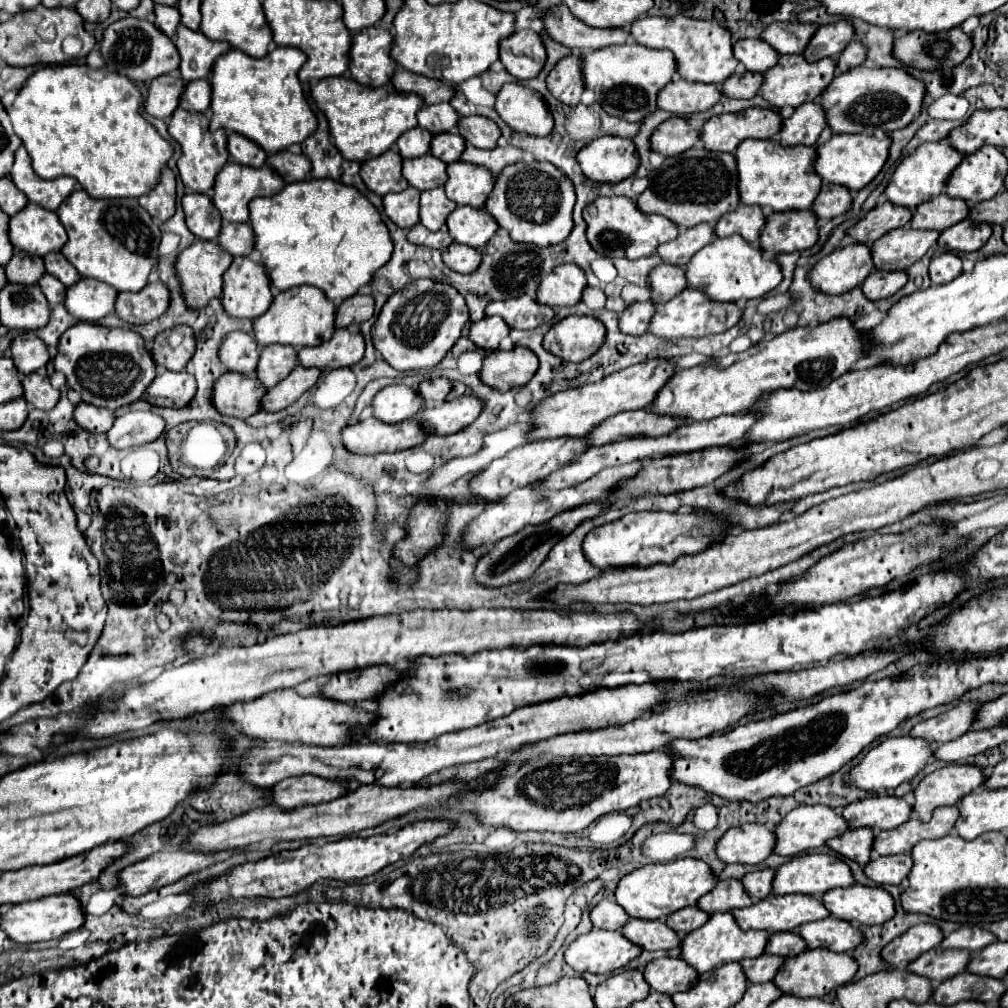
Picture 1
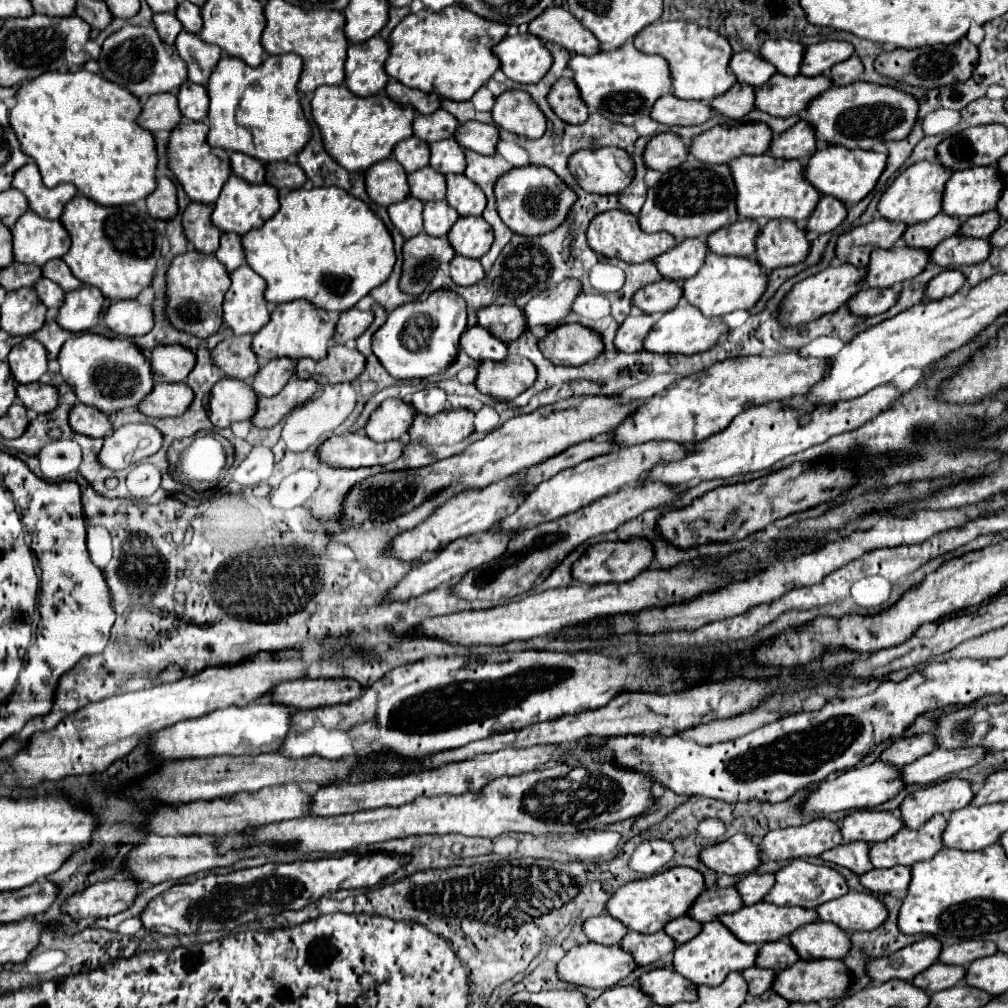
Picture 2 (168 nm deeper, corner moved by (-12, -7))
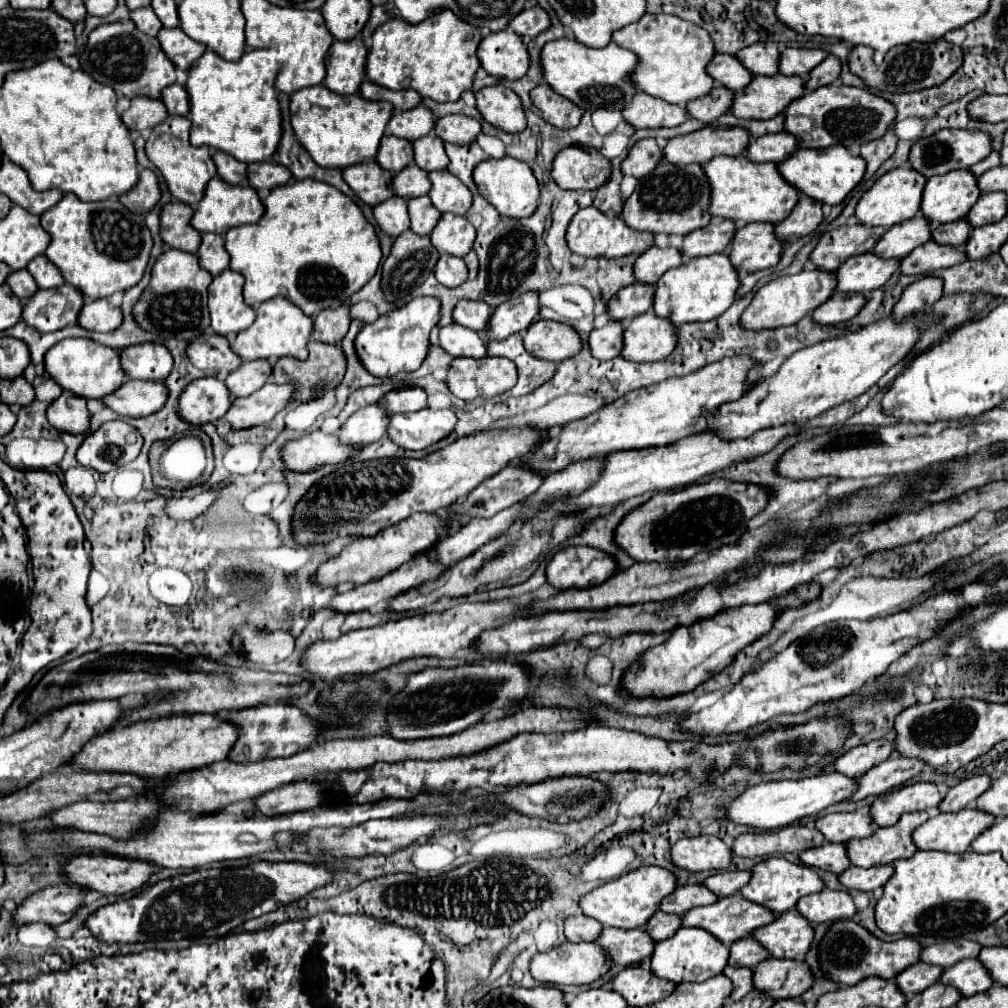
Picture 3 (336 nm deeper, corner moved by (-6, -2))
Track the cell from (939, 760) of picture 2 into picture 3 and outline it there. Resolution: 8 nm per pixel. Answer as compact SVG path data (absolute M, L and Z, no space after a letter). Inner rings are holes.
M892 755L890 759L872 767L870 771L866 771L864 775L860 775L856 779L858 787L854 791L854 797L850 797L848 801L860 801L870 795L882 795L886 791L892 791L894 787L898 787L898 785L906 783L908 779L912 779L914 775L918 775L922 769L924 769L922 761Z

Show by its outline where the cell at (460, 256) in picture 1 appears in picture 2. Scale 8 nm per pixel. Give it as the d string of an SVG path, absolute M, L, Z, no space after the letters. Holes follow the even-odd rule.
M456 254L450 262L450 276L458 286L472 286L484 278L484 268L480 260Z

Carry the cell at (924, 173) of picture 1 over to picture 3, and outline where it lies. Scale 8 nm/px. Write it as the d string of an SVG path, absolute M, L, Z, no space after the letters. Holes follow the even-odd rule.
M898 167L882 175L858 201L854 217L860 225L882 225L882 227L892 227L896 223L914 219L920 213L920 201L922 201L922 189L926 185L926 179L912 171L912 167Z

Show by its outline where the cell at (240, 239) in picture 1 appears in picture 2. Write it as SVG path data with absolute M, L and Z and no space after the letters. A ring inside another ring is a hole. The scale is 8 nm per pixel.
M222 234L220 238L220 248L216 252L216 258L226 266L228 272L236 270L238 266L244 264L244 246L240 244L240 234Z

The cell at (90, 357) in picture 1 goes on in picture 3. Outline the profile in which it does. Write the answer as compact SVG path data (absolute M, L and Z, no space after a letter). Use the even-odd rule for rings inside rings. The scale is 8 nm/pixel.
M64 339L62 343L56 343L44 355L44 369L62 389L68 389L84 399L100 399L118 389L124 381L124 371L120 369L116 349L104 347L90 339Z

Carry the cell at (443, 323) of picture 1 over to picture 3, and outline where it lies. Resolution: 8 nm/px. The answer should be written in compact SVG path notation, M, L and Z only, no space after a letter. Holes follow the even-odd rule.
M418 297L408 305L390 311L388 315L382 315L378 321L364 325L354 341L356 355L366 371L370 371L374 377L394 377L402 371L416 371L426 359L426 341L430 337L430 331L438 325L438 319L438 299Z

